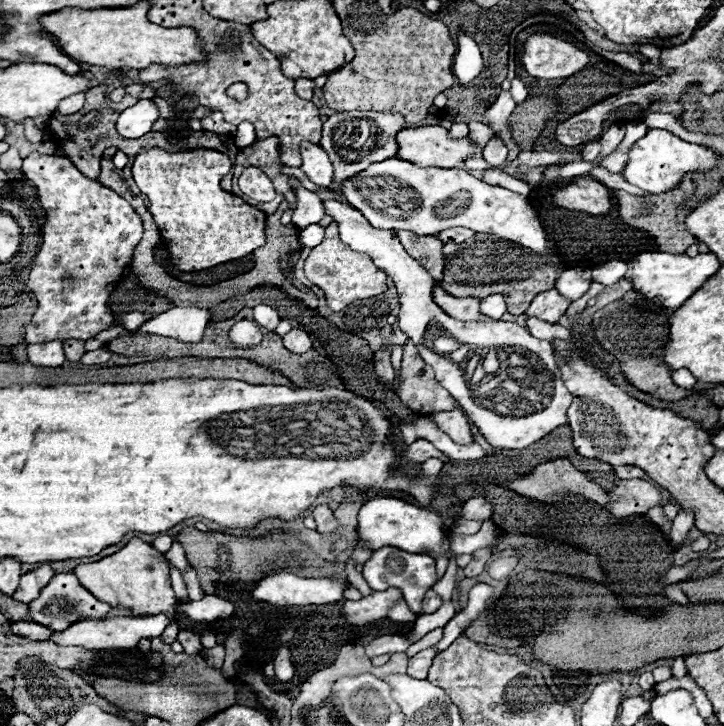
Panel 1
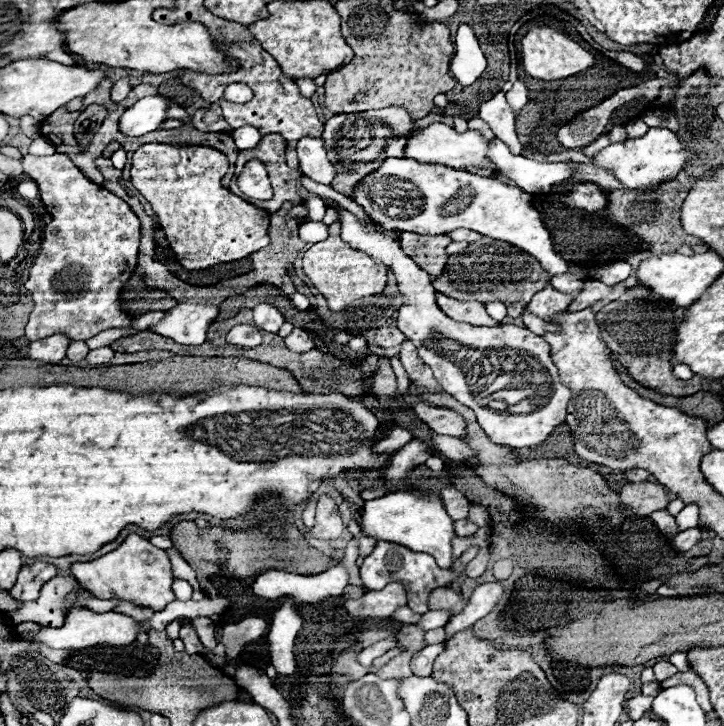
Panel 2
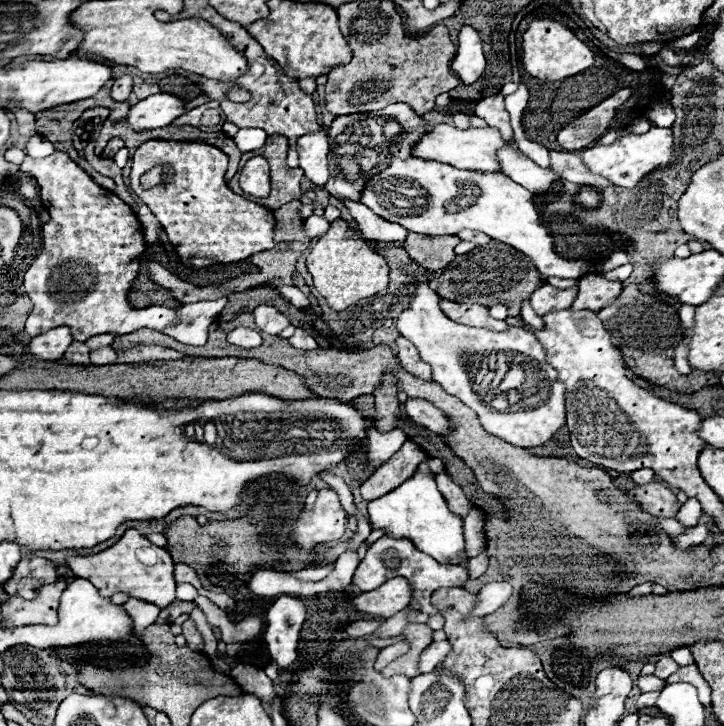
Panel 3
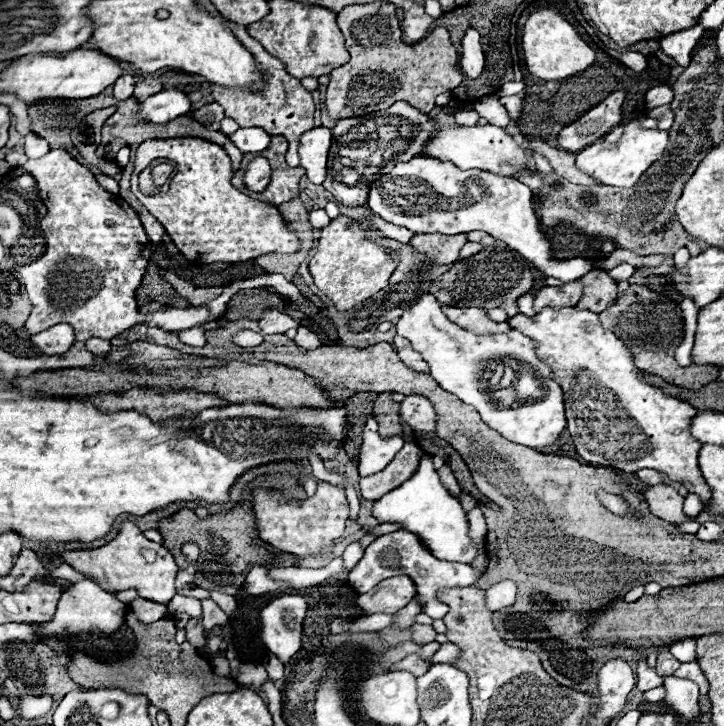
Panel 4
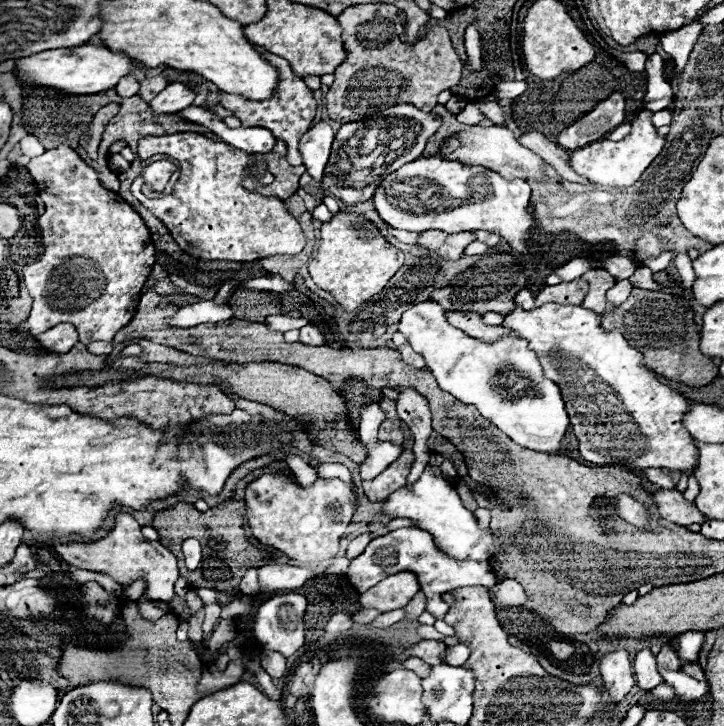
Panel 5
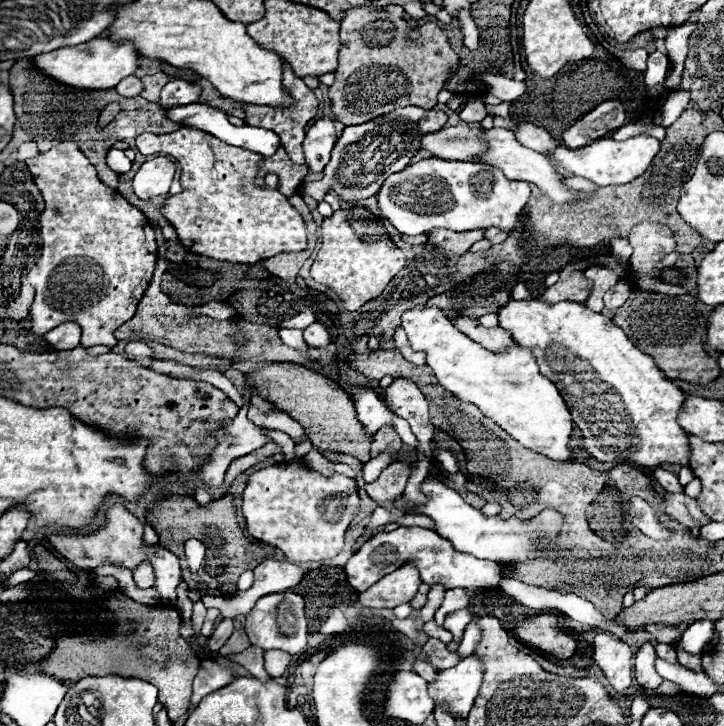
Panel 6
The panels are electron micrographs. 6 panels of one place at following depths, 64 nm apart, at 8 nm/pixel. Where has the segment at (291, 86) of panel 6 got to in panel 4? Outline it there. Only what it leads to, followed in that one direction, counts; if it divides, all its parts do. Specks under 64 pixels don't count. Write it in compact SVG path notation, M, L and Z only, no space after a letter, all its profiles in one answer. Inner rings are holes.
M230 22L228 26L232 28L234 36L240 38L240 44L244 44L244 48L248 52L252 52L254 60L260 64L260 68L264 72L264 78L266 78L264 92L260 92L260 96L256 96L256 92L240 92L240 88L220 88L218 84L210 84L210 94L224 108L226 116L240 124L240 128L258 126L258 128L264 128L268 134L286 136L288 144L290 144L290 148L286 152L286 162L292 168L296 168L298 166L298 152L296 152L298 140L304 132L314 128L314 100L312 100L312 94L300 86L298 78L292 78L284 70L284 64L278 58L270 56L256 40L252 40L252 36L248 36L244 26L234 24L234 22Z

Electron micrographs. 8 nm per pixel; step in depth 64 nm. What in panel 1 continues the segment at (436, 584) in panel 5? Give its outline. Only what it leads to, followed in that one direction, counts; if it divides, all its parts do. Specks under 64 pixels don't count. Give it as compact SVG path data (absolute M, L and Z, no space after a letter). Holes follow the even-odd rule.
M380 548L364 564L362 576L366 578L366 582L372 590L384 592L388 588L400 588L404 594L404 600L408 602L408 608L412 612L420 612L424 592L428 592L436 582L436 566L434 566L434 558L430 558L426 554L410 554L410 552L404 552L398 548Z

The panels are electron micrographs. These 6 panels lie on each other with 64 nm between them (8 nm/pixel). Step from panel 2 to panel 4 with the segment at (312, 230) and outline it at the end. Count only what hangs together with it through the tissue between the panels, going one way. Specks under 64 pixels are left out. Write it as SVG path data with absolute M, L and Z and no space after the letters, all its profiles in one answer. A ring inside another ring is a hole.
M318 208L318 210L310 212L310 224L312 224L312 230L322 230L330 224L330 218L326 216L326 212L322 208Z

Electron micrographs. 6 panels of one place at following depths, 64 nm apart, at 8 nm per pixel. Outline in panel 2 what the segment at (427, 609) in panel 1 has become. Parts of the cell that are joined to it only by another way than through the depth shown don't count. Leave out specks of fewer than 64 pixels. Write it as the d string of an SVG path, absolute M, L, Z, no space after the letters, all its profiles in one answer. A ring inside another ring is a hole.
M436 588L428 596L428 608L430 610L450 610L452 614L458 614L466 604L468 604L468 600L464 600L462 594L454 592L454 590Z

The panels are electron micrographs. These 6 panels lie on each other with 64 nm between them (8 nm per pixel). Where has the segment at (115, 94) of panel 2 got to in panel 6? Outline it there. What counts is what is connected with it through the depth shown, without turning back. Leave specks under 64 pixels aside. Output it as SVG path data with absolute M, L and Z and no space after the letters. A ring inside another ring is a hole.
M128 76L128 78L120 80L120 84L116 86L116 92L118 92L120 96L132 98L132 96L136 96L136 94L142 92L142 82L140 82L140 78L136 78L136 76Z

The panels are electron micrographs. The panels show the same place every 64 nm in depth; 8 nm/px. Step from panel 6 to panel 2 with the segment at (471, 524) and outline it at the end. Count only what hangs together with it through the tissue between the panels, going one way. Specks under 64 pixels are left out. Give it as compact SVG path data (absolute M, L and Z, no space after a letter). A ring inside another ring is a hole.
M402 488L398 492L386 494L382 498L366 500L362 508L362 526L364 534L384 542L406 544L414 552L426 552L436 558L440 568L452 566L452 538L454 538L454 520L446 514L444 506L432 492Z

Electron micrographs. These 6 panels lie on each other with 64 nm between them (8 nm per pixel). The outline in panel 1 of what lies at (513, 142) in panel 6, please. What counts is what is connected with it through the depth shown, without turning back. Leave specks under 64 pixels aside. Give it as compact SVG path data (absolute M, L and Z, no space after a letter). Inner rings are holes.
M442 126L404 128L396 134L396 144L396 158L438 168L460 166L470 154L476 152L476 144L472 144L468 136L462 140L450 140L448 130Z

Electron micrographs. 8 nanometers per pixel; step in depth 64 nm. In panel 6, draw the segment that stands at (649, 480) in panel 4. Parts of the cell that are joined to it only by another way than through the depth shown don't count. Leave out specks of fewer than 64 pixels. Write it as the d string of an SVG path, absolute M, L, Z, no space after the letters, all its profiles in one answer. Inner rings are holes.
M656 468L656 470L652 472L652 476L654 476L654 480L656 480L666 492L682 492L682 490L684 490L684 488L678 484L678 478L676 478L674 474L662 470L662 468Z

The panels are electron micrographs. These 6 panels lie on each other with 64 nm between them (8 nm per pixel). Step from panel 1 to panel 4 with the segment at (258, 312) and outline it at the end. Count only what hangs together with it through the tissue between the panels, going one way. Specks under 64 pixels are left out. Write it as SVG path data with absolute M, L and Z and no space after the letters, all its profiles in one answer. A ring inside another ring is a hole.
M264 310L260 320L258 320L258 324L260 324L262 334L284 334L286 330L300 326L288 314L282 314L278 310Z

